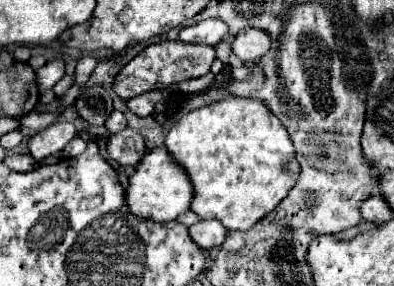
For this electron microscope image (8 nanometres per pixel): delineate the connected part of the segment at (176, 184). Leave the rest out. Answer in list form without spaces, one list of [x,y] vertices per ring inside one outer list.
[[[155,147],[147,151],[141,163],[135,167],[135,173],[129,177],[129,189],[125,193],[125,203],[131,213],[143,219],[153,221],[175,221],[181,213],[189,209],[193,199],[193,189],[185,171],[169,159],[165,147]]]

